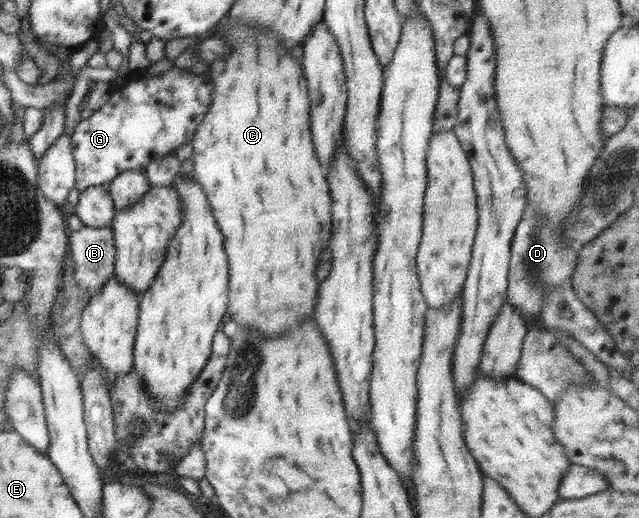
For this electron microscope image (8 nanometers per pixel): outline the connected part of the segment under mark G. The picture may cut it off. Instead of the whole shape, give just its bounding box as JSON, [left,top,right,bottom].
[71,67,213,191]

